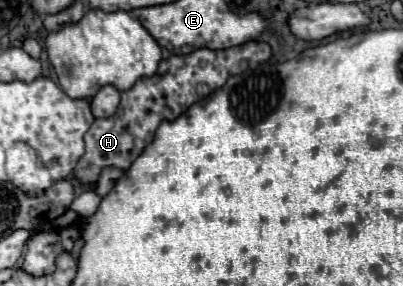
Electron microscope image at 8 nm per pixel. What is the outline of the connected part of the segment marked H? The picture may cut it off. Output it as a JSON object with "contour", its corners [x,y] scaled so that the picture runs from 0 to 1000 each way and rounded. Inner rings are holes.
{"contour":[[[615,143],[591,164],[571,164],[556,178],[491,171],[471,192],[422,192],[397,213],[397,234],[382,269],[347,276],[323,318],[303,325],[303,353],[293,388],[268,416],[238,416],[218,451],[213,535],[189,577],[189,619],[203,640],[238,633],[243,605],[263,577],[283,577],[313,598],[333,556],[357,528],[367,486],[382,486],[387,451],[402,423],[432,423],[457,402],[486,353],[516,339],[531,311],[546,311],[571,262],[600,255],[610,234],[635,234],[670,199],[670,164],[650,143]]]}

